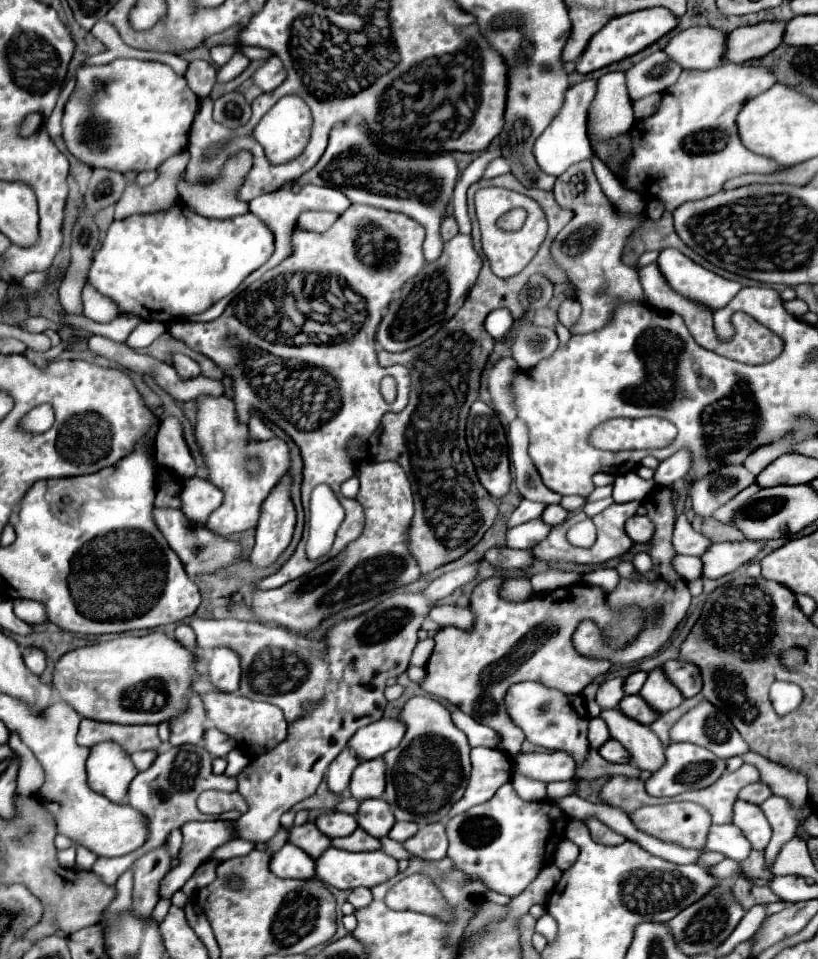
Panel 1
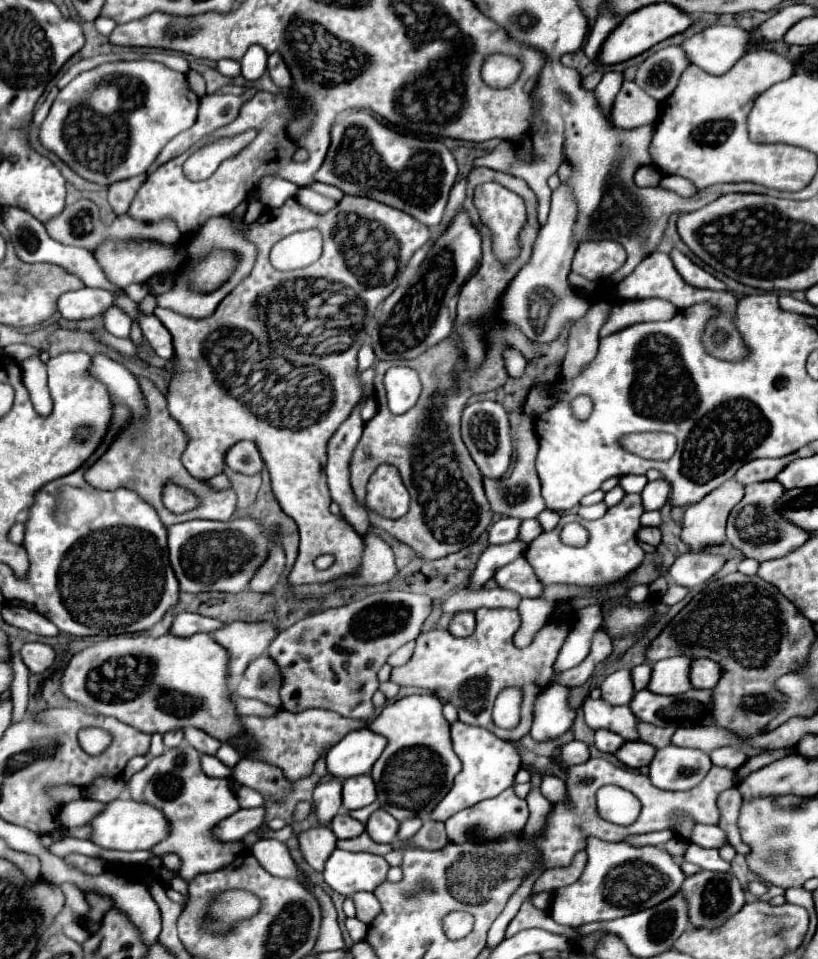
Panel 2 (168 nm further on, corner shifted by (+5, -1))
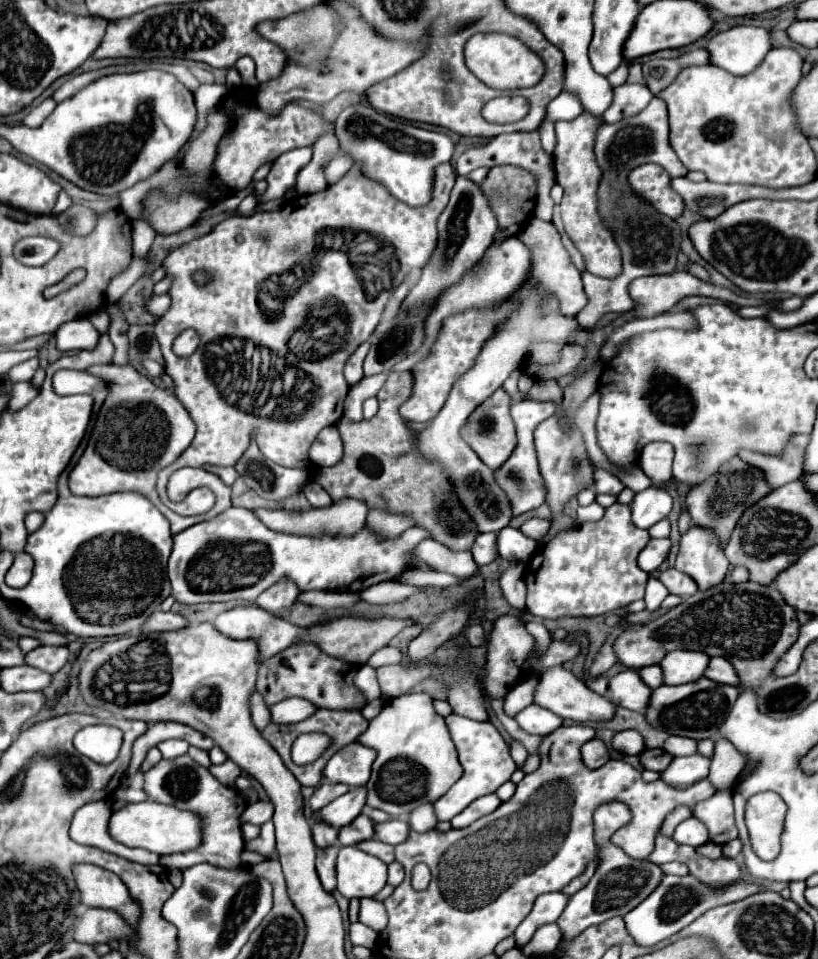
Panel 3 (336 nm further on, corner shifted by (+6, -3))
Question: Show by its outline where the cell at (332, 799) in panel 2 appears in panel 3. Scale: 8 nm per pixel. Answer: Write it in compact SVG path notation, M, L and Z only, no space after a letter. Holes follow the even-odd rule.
M315 823L313 825L313 839L315 839L315 845L325 849L325 847L331 847L331 845L339 845L337 843L337 829L325 825L325 823Z

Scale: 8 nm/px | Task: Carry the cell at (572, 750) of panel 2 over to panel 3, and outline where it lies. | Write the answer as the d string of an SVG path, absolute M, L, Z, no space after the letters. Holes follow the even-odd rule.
M591 739L583 745L583 763L589 767L589 769L599 769L603 767L609 759L611 759L611 753L609 753L609 747L601 741L601 739Z

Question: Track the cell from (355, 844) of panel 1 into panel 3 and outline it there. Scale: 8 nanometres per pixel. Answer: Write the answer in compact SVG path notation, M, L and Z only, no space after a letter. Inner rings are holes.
M369 839L369 841L363 841L363 843L359 843L357 847L359 847L361 851L365 851L365 853L369 853L369 855L375 855L375 857L379 857L379 859L381 859L381 861L385 861L387 865L395 861L393 847L391 847L391 845L387 845L387 843L383 843L383 841Z

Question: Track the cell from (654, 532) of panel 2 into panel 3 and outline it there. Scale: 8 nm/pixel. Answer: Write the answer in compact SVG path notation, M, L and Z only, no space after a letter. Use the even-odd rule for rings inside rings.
M651 539L647 547L639 553L639 567L647 573L653 573L667 559L669 549L671 549L669 539Z

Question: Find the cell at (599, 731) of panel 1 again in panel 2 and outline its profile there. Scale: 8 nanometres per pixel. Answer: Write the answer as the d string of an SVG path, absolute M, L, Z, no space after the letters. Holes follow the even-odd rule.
M598 729L594 733L594 745L596 749L600 751L606 751L606 753L614 753L620 745L624 743L624 739L612 731L606 731L606 729Z

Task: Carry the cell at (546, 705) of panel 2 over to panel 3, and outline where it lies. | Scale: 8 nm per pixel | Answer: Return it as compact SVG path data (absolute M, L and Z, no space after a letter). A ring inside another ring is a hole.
M529 705L521 713L517 713L515 721L519 723L521 729L525 729L531 735L549 735L557 727L561 727L561 717L553 715L551 711L539 707L539 705Z

